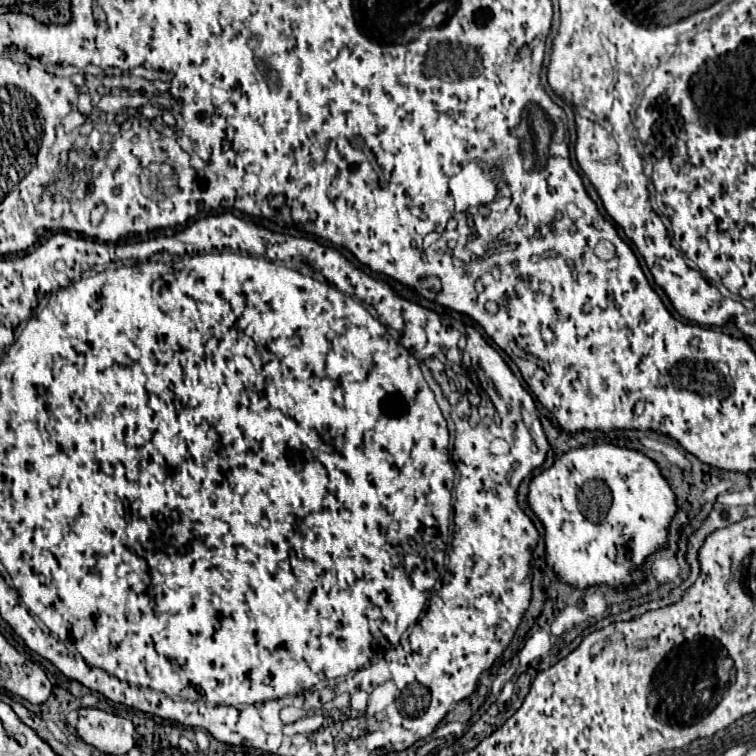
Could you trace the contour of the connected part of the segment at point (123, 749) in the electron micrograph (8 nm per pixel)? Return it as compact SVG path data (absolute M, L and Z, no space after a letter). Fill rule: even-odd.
M80 709L76 729L88 745L108 755L126 755L134 745L140 747L140 735L136 735L132 721L102 709Z

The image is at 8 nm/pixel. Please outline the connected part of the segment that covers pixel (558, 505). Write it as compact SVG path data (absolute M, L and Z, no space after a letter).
M600 443L600 445L592 445L592 447L578 447L578 449L570 449L568 453L564 453L562 457L558 457L554 461L554 465L550 469L544 469L542 473L538 473L536 477L532 477L530 481L530 509L536 513L536 517L542 521L544 525L544 541L546 541L546 565L556 573L556 577L564 583L568 583L570 587L576 589L588 589L594 585L608 585L612 589L628 589L632 585L638 585L642 581L646 581L646 573L642 569L642 565L648 561L648 557L658 549L664 549L664 545L668 545L668 531L670 531L670 523L676 517L678 505L676 505L676 493L670 487L670 483L662 477L660 467L646 457L644 453L636 451L636 449L626 449L626 447L618 447L612 443Z

